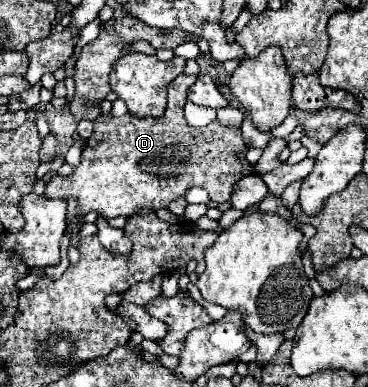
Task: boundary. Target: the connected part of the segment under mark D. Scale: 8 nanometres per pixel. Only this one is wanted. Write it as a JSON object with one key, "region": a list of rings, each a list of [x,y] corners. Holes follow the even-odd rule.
{"region":[[[180,74],[168,86],[166,114],[162,118],[134,118],[126,114],[114,118],[102,114],[94,120],[94,134],[88,138],[82,152],[82,162],[70,176],[54,176],[46,182],[46,198],[76,198],[80,216],[96,210],[98,214],[132,216],[140,208],[160,210],[186,194],[188,188],[200,186],[208,190],[210,200],[230,202],[232,190],[240,178],[252,174],[254,168],[246,160],[246,144],[240,128],[220,126],[218,120],[206,128],[190,128],[184,118],[187,92],[194,84],[194,76]],[[142,168],[158,168],[158,174]]]}

